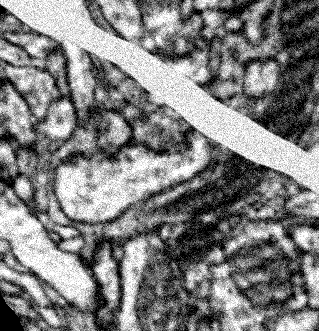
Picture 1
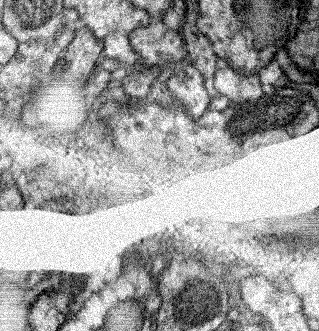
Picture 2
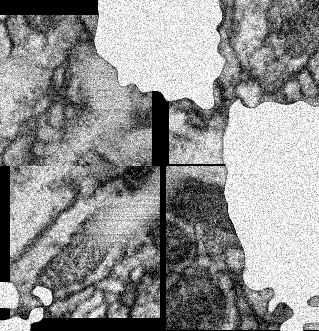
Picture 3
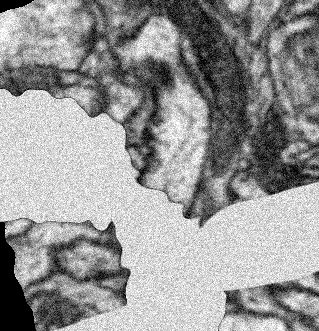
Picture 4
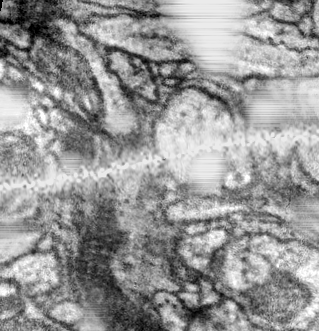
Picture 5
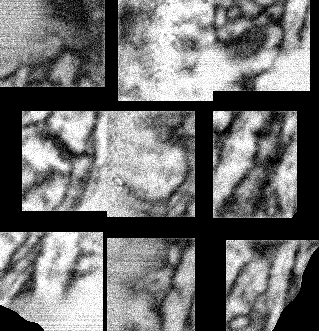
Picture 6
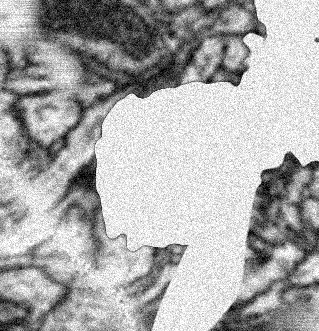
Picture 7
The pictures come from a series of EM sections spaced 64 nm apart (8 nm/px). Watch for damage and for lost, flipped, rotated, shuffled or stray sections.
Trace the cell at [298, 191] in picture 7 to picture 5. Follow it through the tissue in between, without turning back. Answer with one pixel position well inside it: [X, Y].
[22, 57]

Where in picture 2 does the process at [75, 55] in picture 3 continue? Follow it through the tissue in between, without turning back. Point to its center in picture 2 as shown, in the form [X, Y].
[82, 54]

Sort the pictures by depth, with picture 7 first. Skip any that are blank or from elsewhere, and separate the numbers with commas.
7, 6, 5, 1, 4, 3, 2

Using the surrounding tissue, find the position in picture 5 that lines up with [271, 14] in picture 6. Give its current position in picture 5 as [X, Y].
[35, 55]

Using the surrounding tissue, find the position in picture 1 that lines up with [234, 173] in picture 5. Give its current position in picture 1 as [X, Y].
[108, 138]

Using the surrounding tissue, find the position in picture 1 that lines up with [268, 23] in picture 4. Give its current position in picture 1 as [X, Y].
[286, 217]

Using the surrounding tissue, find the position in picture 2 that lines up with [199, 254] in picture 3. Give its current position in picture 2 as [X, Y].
[230, 301]

